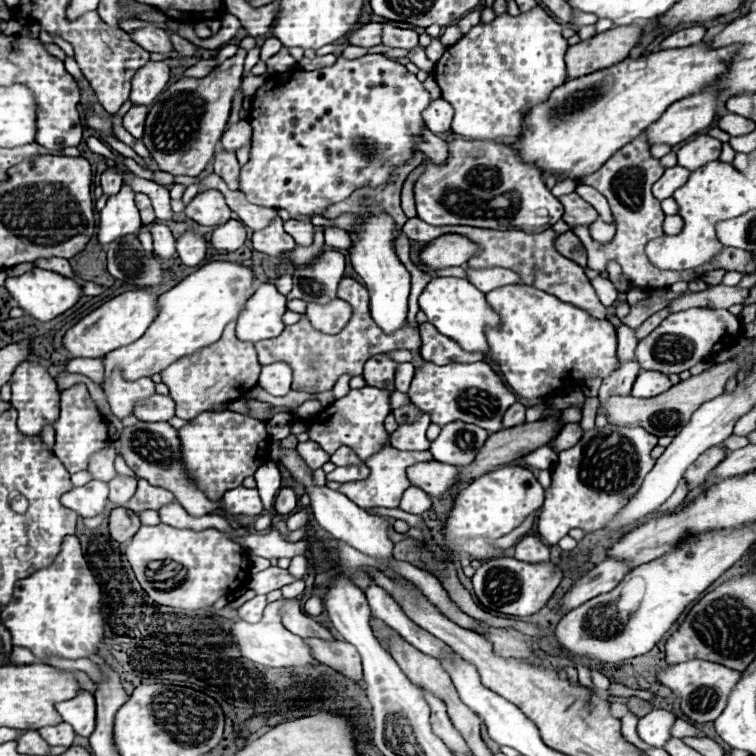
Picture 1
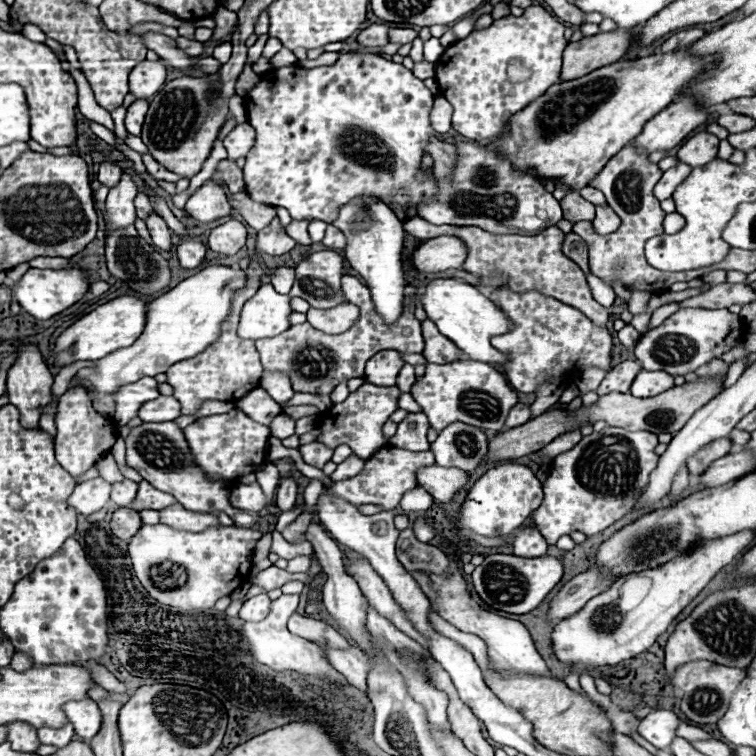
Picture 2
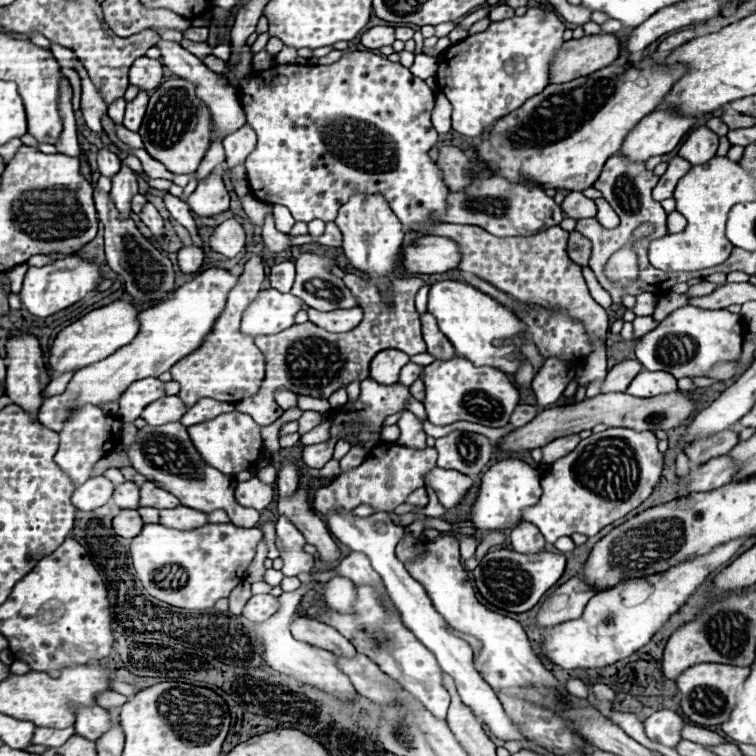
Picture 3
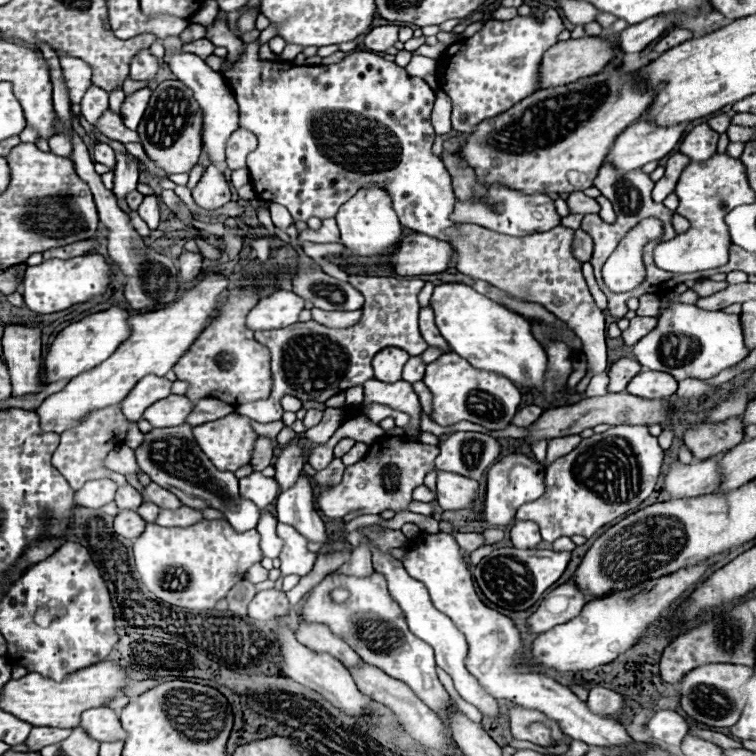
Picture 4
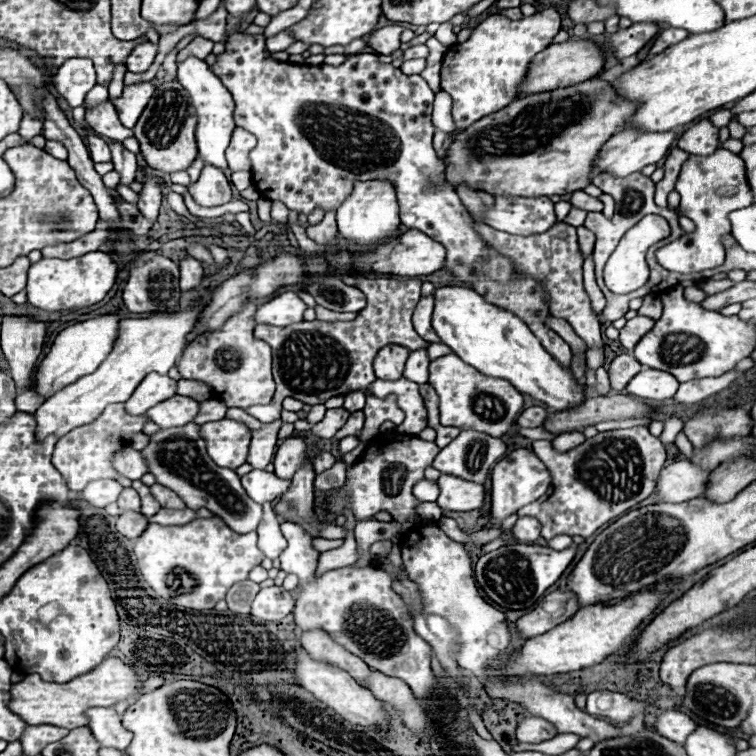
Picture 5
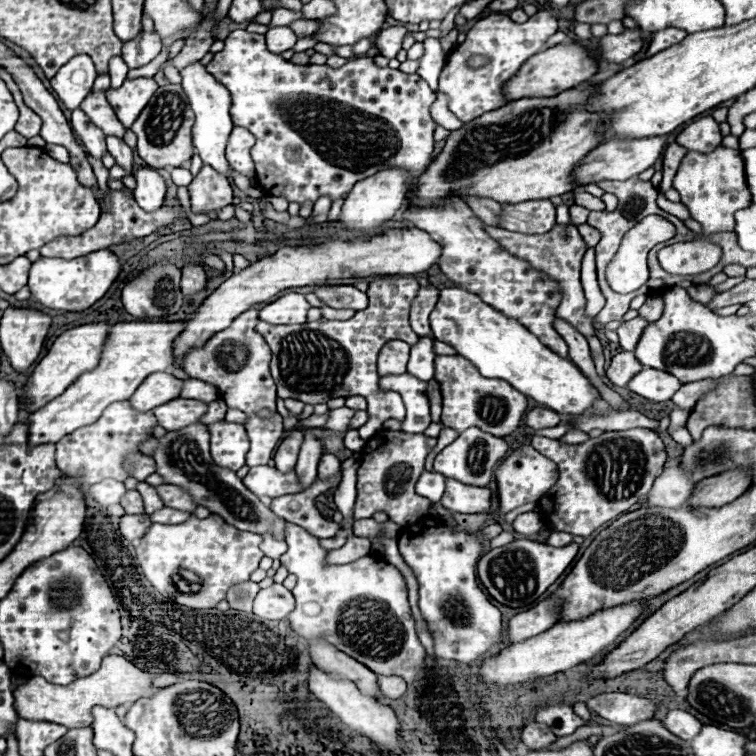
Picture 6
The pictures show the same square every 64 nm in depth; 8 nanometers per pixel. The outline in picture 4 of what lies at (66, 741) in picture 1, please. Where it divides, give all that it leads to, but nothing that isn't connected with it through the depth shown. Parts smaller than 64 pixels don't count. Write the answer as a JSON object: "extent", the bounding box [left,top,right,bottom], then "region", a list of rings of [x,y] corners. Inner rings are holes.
{"extent":[26,726,72,752],"region":[[[34,726],[28,740],[26,740],[26,746],[32,750],[32,752],[38,752],[40,748],[44,746],[50,746],[50,744],[58,744],[60,740],[66,740],[66,736],[70,736],[72,730],[68,728],[48,728],[48,726]]]}

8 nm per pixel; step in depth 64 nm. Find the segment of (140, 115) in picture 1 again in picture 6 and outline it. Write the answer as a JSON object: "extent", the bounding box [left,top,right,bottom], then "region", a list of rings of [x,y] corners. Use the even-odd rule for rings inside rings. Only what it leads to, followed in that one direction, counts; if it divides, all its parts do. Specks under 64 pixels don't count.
{"extent":[106,78,158,128],"region":[[[136,78],[136,80],[124,80],[124,84],[118,90],[110,88],[106,92],[106,98],[116,110],[120,122],[126,128],[130,128],[156,90],[158,84],[154,82],[154,78]]]}

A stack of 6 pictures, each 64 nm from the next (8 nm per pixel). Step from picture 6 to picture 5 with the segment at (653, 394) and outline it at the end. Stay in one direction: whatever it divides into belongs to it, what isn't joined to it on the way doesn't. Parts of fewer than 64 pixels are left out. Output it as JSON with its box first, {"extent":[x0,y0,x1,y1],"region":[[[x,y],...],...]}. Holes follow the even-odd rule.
{"extent":[626,368,680,400],"region":[[[646,368],[646,370],[638,372],[638,376],[634,376],[634,380],[630,380],[626,390],[638,398],[666,400],[676,394],[678,384],[680,382],[674,380],[674,376],[670,376],[668,372]]]}

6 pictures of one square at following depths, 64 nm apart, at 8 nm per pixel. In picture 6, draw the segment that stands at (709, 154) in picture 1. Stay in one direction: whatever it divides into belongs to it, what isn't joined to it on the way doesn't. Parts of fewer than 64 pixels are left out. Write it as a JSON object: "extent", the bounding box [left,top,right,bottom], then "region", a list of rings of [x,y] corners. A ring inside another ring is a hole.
{"extent":[676,116,722,154],"region":[[[712,116],[700,118],[700,120],[692,122],[690,126],[686,126],[686,128],[678,134],[676,142],[682,144],[686,150],[710,154],[710,152],[714,152],[714,150],[720,146],[720,142],[722,142],[718,122],[714,122]]]}

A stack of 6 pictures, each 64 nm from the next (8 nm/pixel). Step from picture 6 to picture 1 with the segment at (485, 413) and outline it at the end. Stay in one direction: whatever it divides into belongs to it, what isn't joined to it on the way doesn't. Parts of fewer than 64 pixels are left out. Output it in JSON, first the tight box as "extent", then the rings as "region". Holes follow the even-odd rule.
{"extent":[408,360,516,432],"region":[[[484,360],[472,364],[450,362],[446,366],[424,362],[414,374],[408,396],[412,404],[430,412],[432,422],[438,426],[462,420],[468,424],[478,424],[488,432],[502,430],[502,416],[516,402],[516,396],[504,386],[502,378],[496,376],[496,372]]]}

